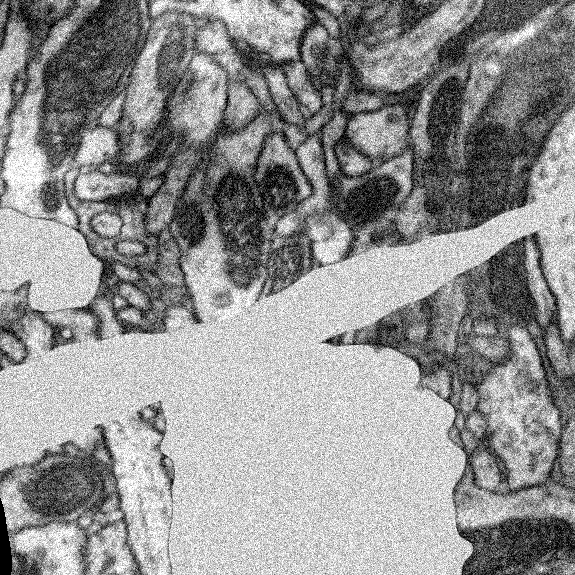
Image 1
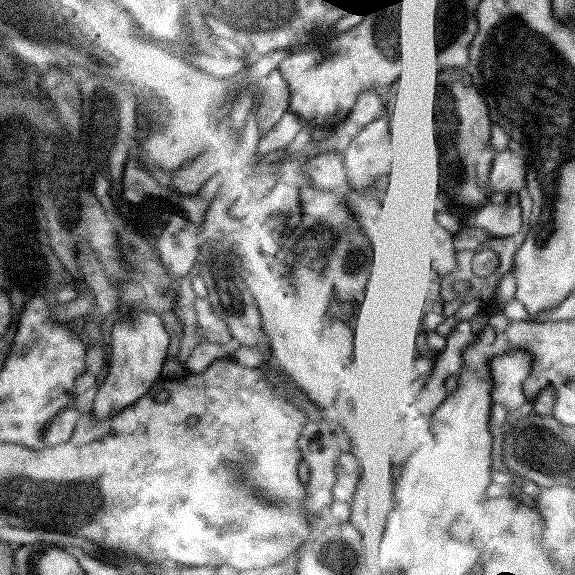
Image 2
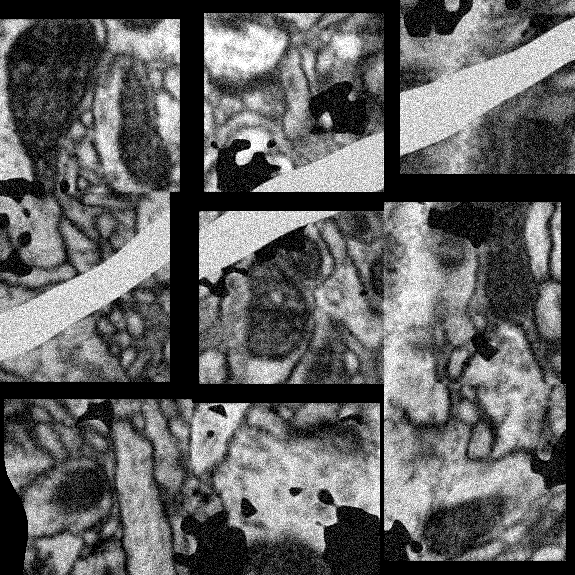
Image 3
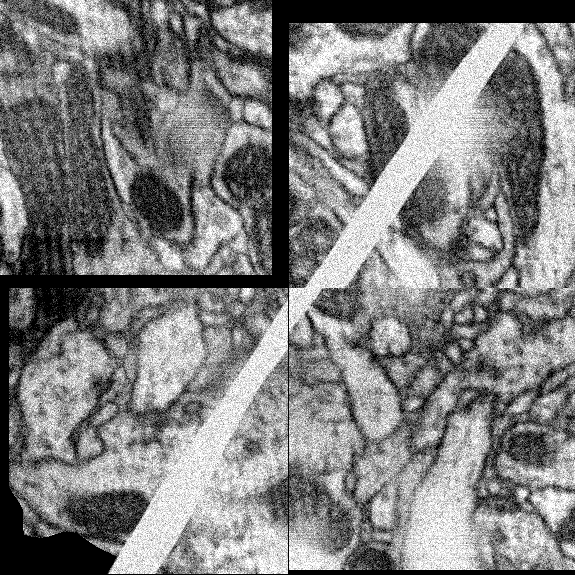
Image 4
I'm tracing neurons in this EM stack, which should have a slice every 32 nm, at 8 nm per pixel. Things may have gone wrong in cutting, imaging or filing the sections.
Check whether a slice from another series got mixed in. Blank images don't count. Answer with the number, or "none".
none

